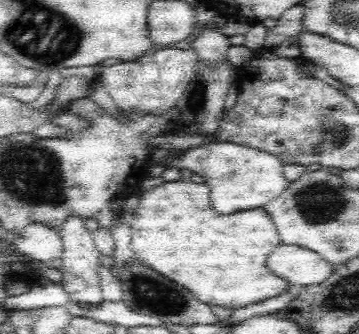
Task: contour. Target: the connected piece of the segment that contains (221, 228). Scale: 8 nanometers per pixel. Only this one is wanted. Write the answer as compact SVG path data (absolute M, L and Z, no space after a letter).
M165 182L143 194L133 214L130 230L129 248L134 252L134 260L175 281L203 304L243 308L275 298L289 286L289 282L267 270L268 256L282 242L266 210L254 208L229 216L217 214L209 202L209 188L205 184Z

